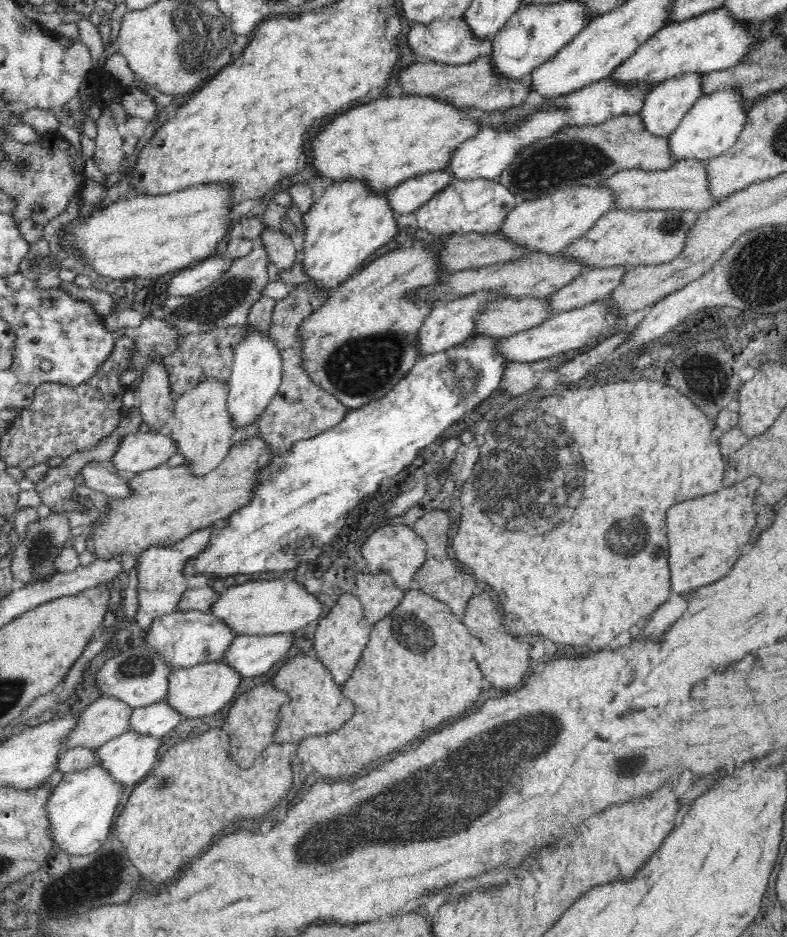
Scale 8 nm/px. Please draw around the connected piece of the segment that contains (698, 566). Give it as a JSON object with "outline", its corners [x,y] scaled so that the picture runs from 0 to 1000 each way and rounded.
{"outline":[[[953,507],[945,512],[915,523],[869,534],[849,542],[849,576],[851,576],[851,613],[854,632],[869,634],[874,630],[905,623],[920,617],[943,591],[943,585],[953,578],[953,570],[961,559],[956,543],[961,524],[968,517],[966,509]]]}

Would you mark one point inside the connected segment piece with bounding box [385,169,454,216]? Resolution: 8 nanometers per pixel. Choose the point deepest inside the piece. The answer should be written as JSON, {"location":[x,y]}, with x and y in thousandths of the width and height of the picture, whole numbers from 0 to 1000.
{"location":[516,210]}

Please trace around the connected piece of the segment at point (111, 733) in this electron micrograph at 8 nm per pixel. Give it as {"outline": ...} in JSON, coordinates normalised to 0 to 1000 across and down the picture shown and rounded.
{"outline":[[[141,743],[125,744],[119,749],[102,760],[97,765],[95,776],[91,777],[80,790],[80,798],[125,798],[139,790],[165,779],[164,768],[170,756],[165,756],[154,747],[142,746]]]}

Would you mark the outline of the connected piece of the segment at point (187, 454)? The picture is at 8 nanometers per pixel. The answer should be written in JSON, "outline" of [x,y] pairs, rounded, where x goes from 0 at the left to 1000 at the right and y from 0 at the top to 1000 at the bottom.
{"outline":[[[266,404],[249,410],[244,417],[222,426],[220,435],[221,454],[216,457],[215,467],[222,472],[224,482],[234,487],[235,494],[244,506],[257,508],[274,499],[288,487],[295,473],[292,467],[300,457],[294,453],[288,439],[290,407]]]}

